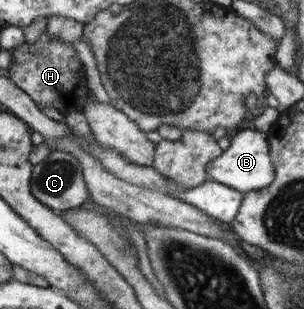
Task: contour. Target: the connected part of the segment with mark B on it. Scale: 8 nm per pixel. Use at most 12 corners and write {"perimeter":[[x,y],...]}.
{"perimeter":[[242,129],[209,164],[211,181],[246,193],[273,180],[265,133]]}

